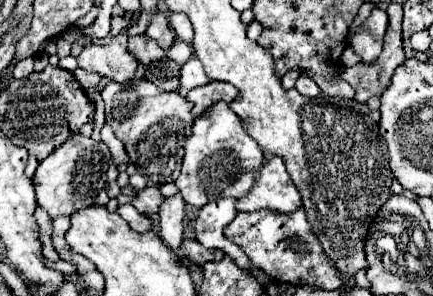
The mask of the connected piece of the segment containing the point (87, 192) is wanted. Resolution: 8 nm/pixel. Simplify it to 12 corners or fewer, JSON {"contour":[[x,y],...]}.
{"contour":[[70,137],[34,173],[52,219],[94,205],[110,149]]}

